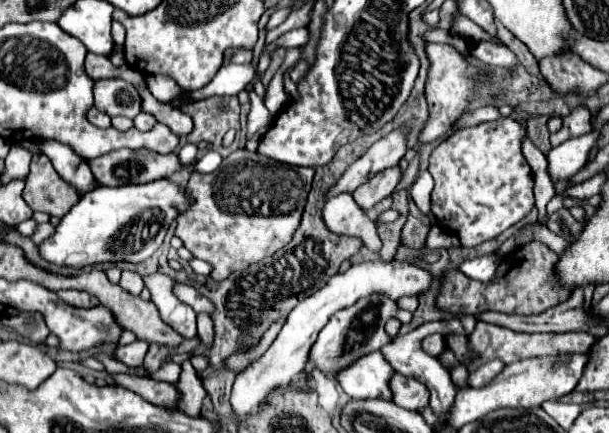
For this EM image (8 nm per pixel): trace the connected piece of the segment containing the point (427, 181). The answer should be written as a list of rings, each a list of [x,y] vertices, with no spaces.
[[[427,170],[419,172],[415,184],[411,186],[411,198],[413,198],[415,206],[423,214],[429,214],[431,212],[429,210],[429,194],[431,194],[431,190],[433,190],[433,178],[431,178],[431,174]]]

